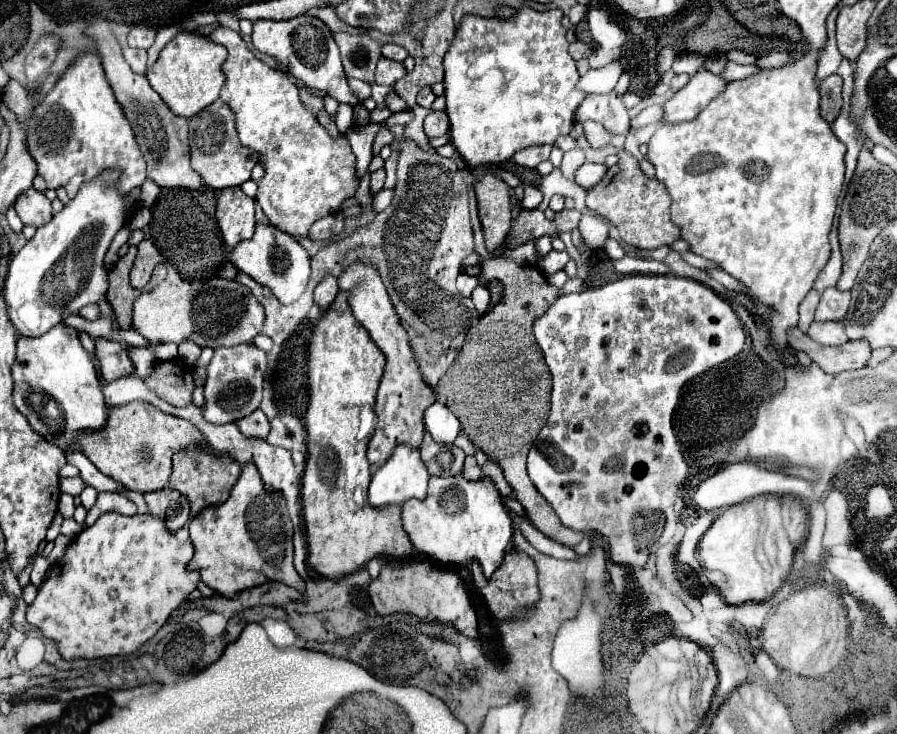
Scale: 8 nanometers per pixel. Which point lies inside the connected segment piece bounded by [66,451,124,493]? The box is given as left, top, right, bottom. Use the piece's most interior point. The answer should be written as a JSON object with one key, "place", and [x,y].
{"place":[88,472]}

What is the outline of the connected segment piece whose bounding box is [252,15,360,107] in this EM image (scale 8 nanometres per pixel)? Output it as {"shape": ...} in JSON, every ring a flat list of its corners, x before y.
{"shape":[[300,15,296,19,286,19,286,21,274,21,274,19,260,19,254,21,254,31,252,31,252,43,256,49,260,49,266,55,276,57,288,67,288,73,294,75,296,79,302,81,308,89,332,95,340,103,348,103,354,107,360,105,358,97,352,93,344,67,340,63,340,53,338,45,334,43,334,37,330,29,316,17,312,15]]}

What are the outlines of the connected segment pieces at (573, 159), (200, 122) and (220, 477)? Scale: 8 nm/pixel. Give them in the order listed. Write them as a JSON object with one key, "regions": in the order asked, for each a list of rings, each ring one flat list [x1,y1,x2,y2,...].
{"regions":[[[572,149,572,151,566,151,566,153,564,153,564,159,562,159,560,169,562,169,562,173,564,173,572,183,576,183,574,175,576,175,578,167,584,165,584,161,586,161,584,151,582,151,582,149]],[[220,99,190,119,190,137,188,139,190,139,192,167,216,191,222,191,226,187,238,187,240,183,248,181,252,167,258,163,258,155,238,141,234,113]],[[194,447,194,449,186,449,186,451,180,451,178,455,174,455,174,469,172,469,168,487,176,489,188,497,190,507,192,507,192,513,190,513,190,519,192,519,206,507,224,503,230,497,230,491,240,477,240,469,242,467,232,457,206,453,206,451,200,451,198,447]]]}

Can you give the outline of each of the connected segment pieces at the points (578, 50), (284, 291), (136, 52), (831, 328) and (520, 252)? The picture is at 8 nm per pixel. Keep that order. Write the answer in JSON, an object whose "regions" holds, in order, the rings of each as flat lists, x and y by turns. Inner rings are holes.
{"regions":[[[576,40,569,46,569,53,574,60,588,58,592,54,592,46,589,43]],[[256,225,256,233,250,241,240,243,232,251,230,259,240,271,248,273,258,285,268,287,276,299,280,299,284,305,294,303,302,291,306,289,308,277,310,277,310,257,306,249,288,233,272,227,272,225]],[[126,47,124,49,124,57,126,61,130,63,132,71,136,73,146,73,146,49,132,49,132,47]],[[812,323,808,335,822,345,842,345,848,341,842,323]],[[528,241,516,249,504,249,502,251,504,257,514,257,520,265,536,264,536,249,534,249,534,241]]]}

